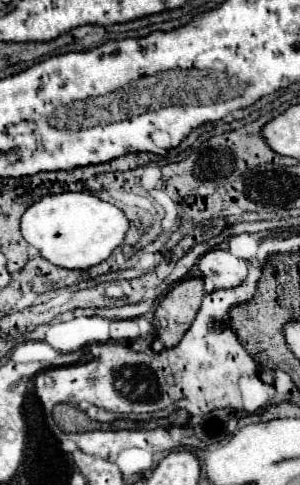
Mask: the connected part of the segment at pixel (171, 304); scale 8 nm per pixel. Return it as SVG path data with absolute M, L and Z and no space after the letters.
M187 277L175 283L173 289L161 299L155 311L155 319L159 317L167 319L165 329L157 327L157 337L163 341L165 347L173 347L181 341L181 337L185 335L201 307L203 295L205 295L203 279Z

